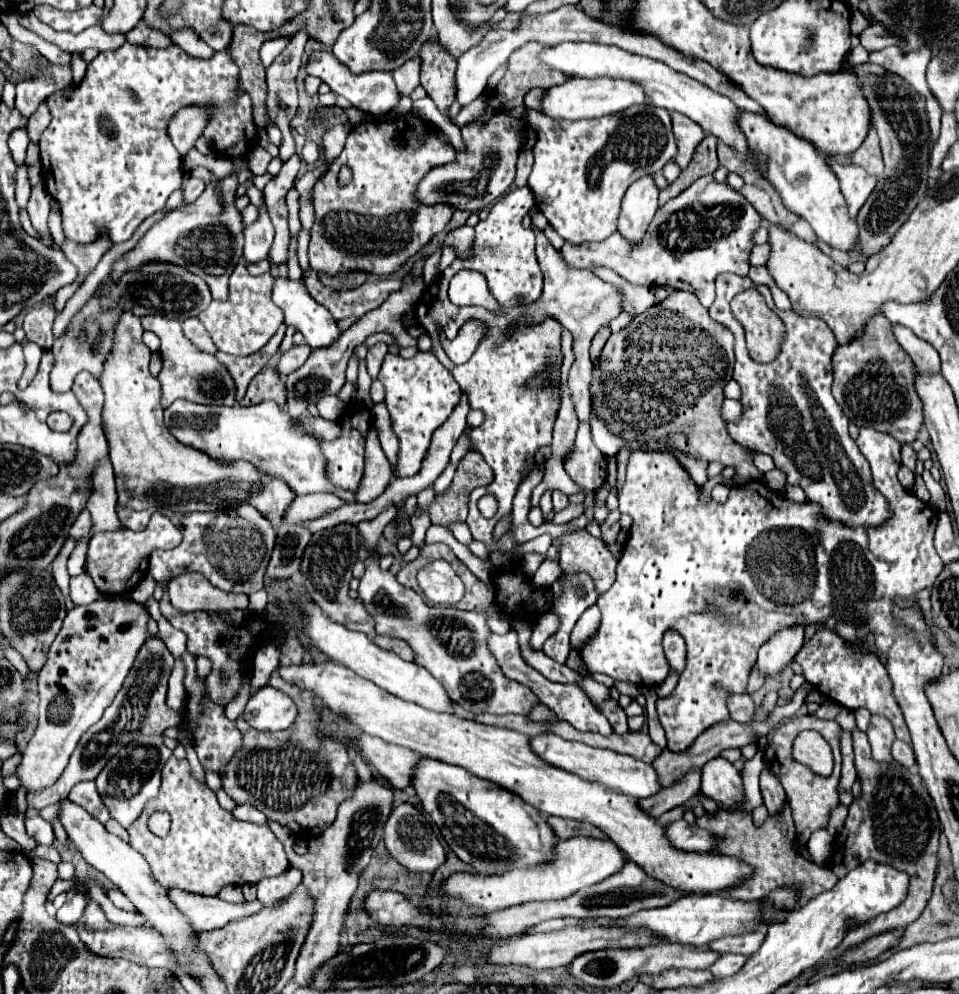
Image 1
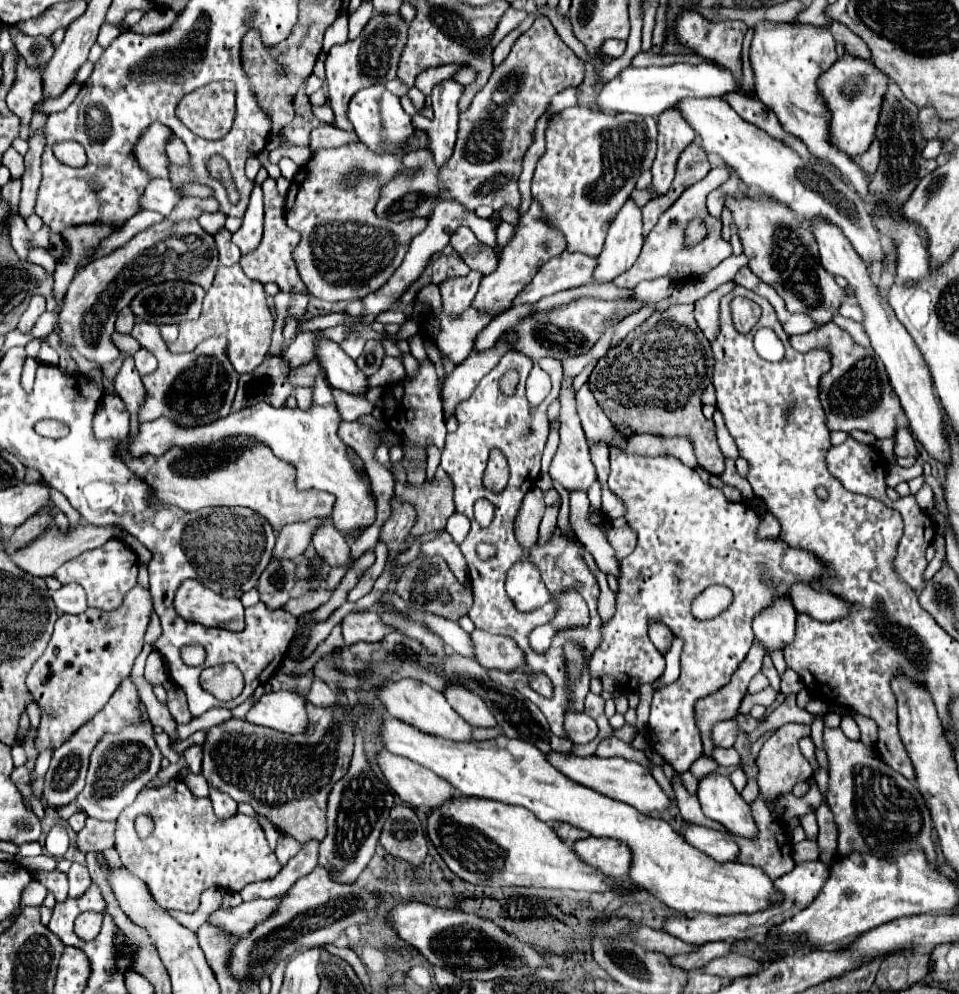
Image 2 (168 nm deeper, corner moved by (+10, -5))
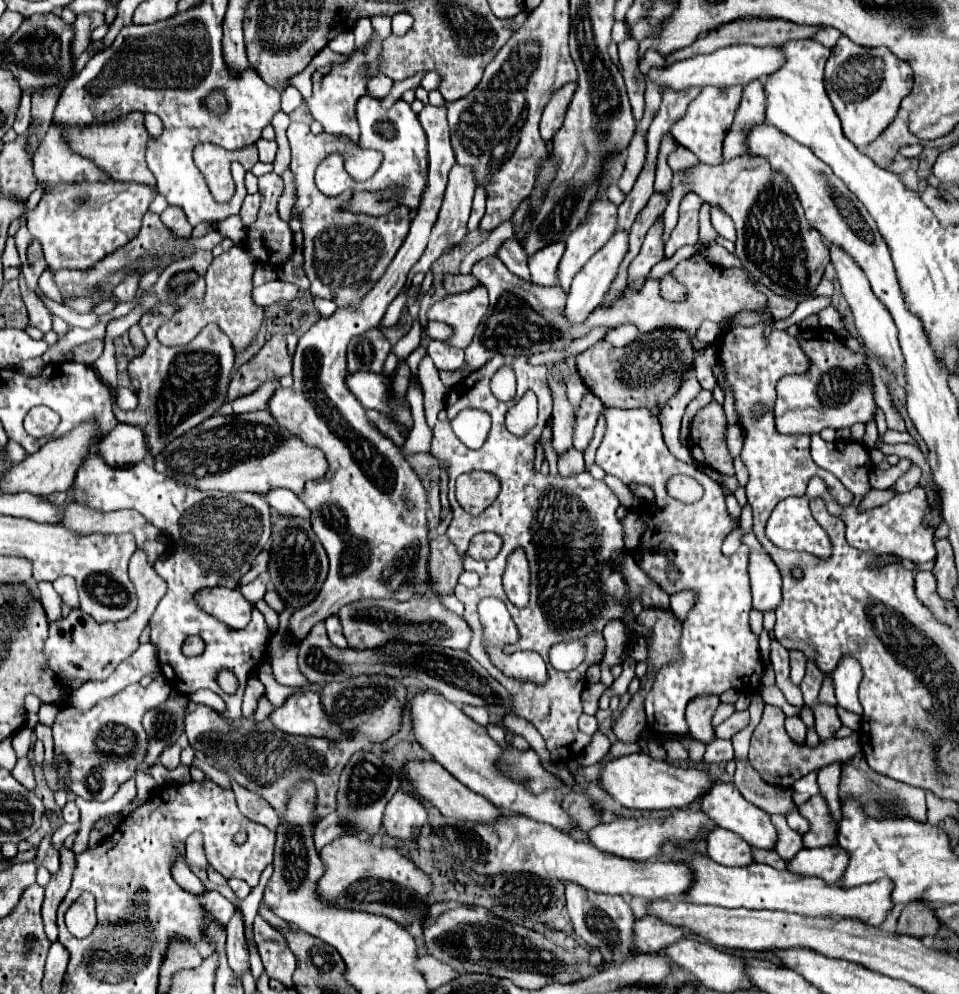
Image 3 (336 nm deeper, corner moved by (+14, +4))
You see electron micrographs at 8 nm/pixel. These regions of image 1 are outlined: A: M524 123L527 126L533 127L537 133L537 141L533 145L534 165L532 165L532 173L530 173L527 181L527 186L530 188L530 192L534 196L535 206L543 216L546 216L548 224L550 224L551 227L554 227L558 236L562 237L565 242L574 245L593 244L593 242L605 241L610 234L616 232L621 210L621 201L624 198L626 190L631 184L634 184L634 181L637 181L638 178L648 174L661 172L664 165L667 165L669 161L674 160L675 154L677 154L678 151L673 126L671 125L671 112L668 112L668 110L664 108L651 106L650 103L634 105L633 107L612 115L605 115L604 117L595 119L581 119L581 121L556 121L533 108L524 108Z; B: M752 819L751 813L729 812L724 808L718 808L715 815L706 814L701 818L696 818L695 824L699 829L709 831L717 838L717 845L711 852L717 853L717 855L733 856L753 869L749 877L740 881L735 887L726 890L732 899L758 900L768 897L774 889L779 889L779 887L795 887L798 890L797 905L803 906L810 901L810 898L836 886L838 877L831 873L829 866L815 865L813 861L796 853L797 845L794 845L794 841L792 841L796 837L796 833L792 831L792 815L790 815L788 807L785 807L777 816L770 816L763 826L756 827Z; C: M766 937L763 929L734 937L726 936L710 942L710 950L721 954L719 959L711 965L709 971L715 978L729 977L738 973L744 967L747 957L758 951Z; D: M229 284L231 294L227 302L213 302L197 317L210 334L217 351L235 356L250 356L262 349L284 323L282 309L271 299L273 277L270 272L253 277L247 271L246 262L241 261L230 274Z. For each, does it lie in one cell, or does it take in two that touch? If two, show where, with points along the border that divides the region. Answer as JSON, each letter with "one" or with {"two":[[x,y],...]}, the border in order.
{"A":"one","B":"one","C":{"two":[[721,954],[738,953],[743,954],[746,958]]},"D":"one"}

